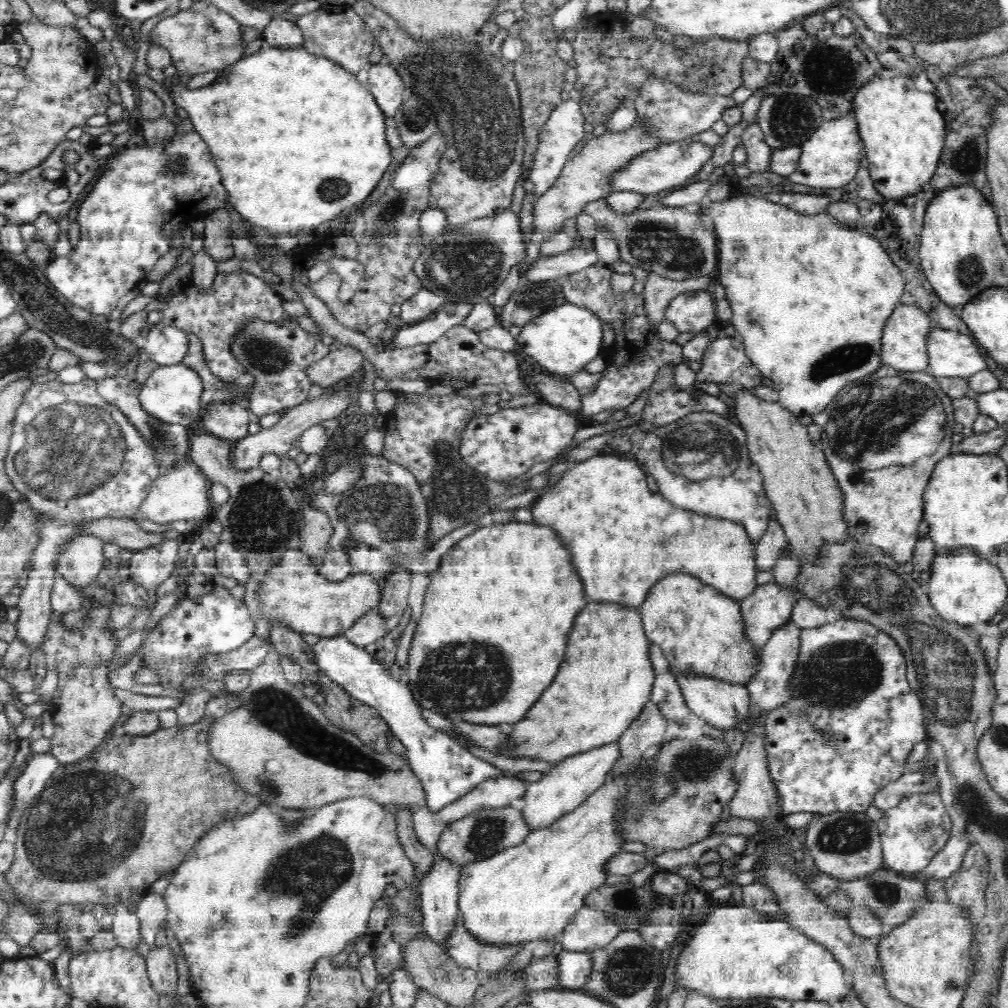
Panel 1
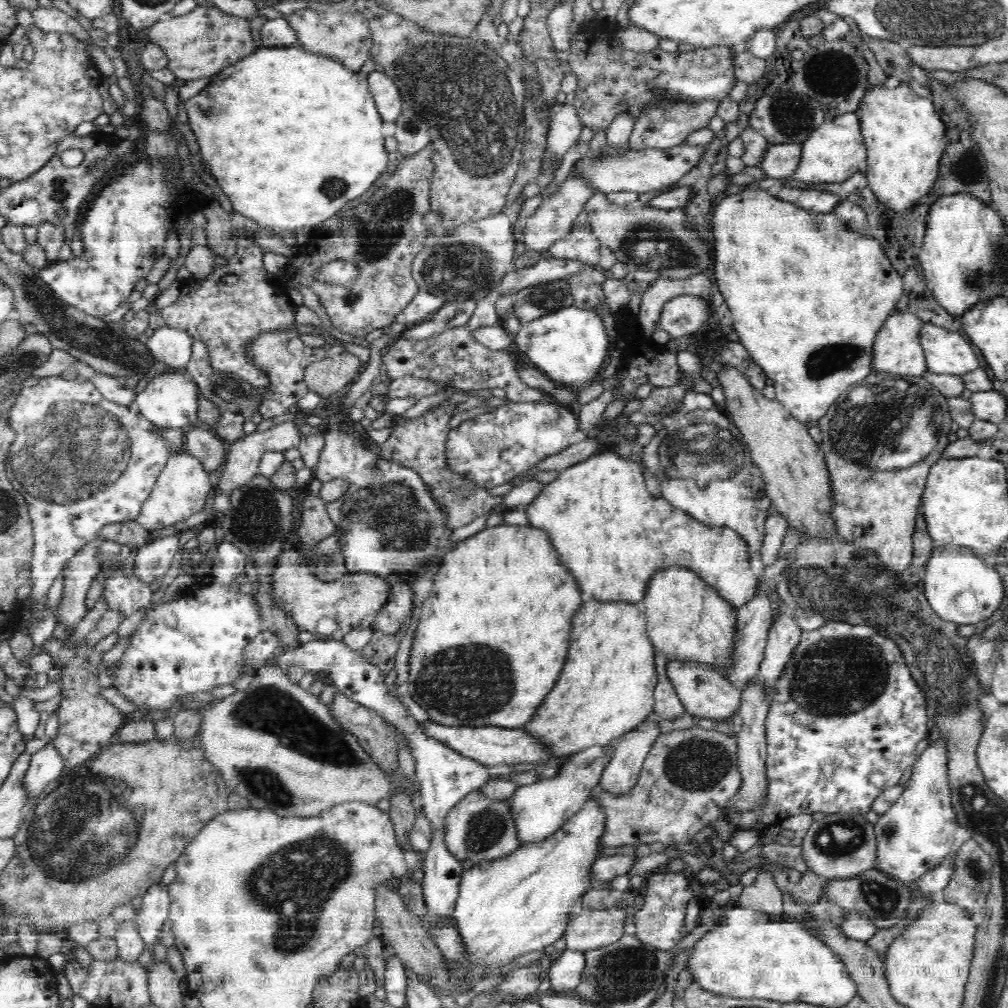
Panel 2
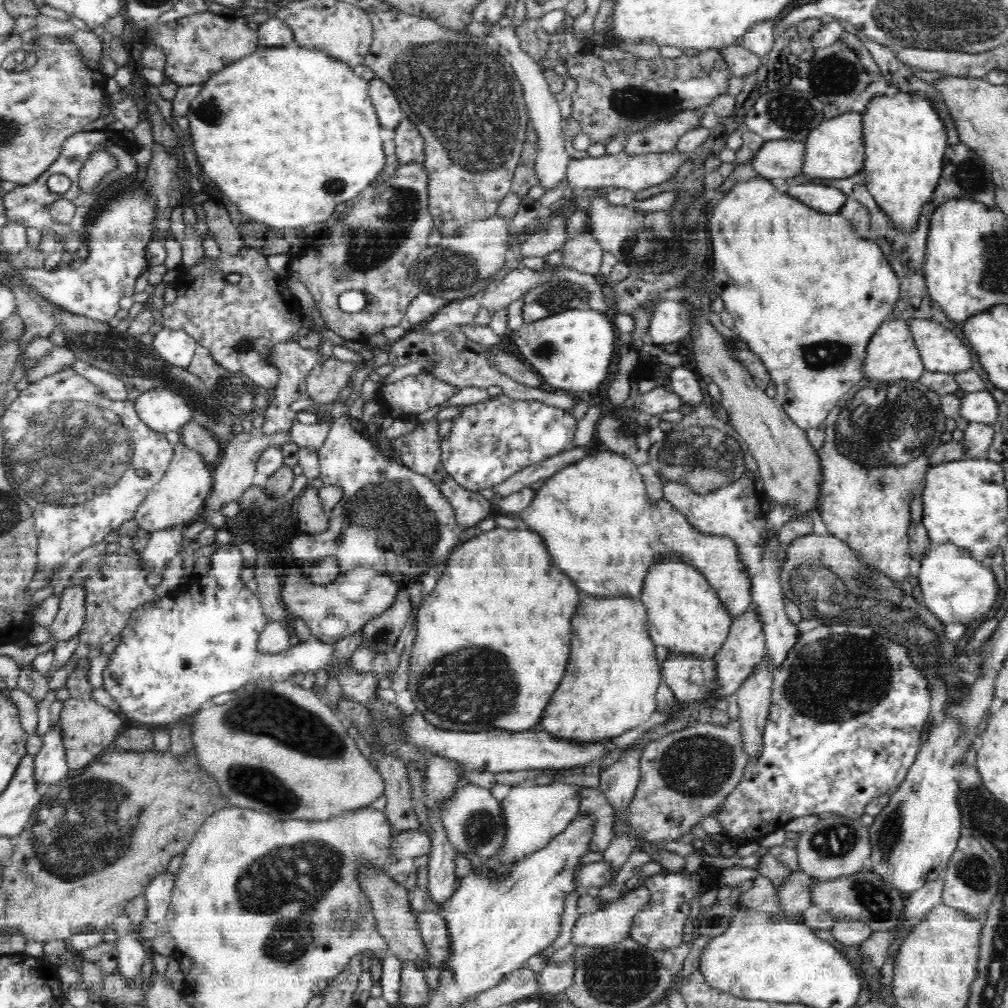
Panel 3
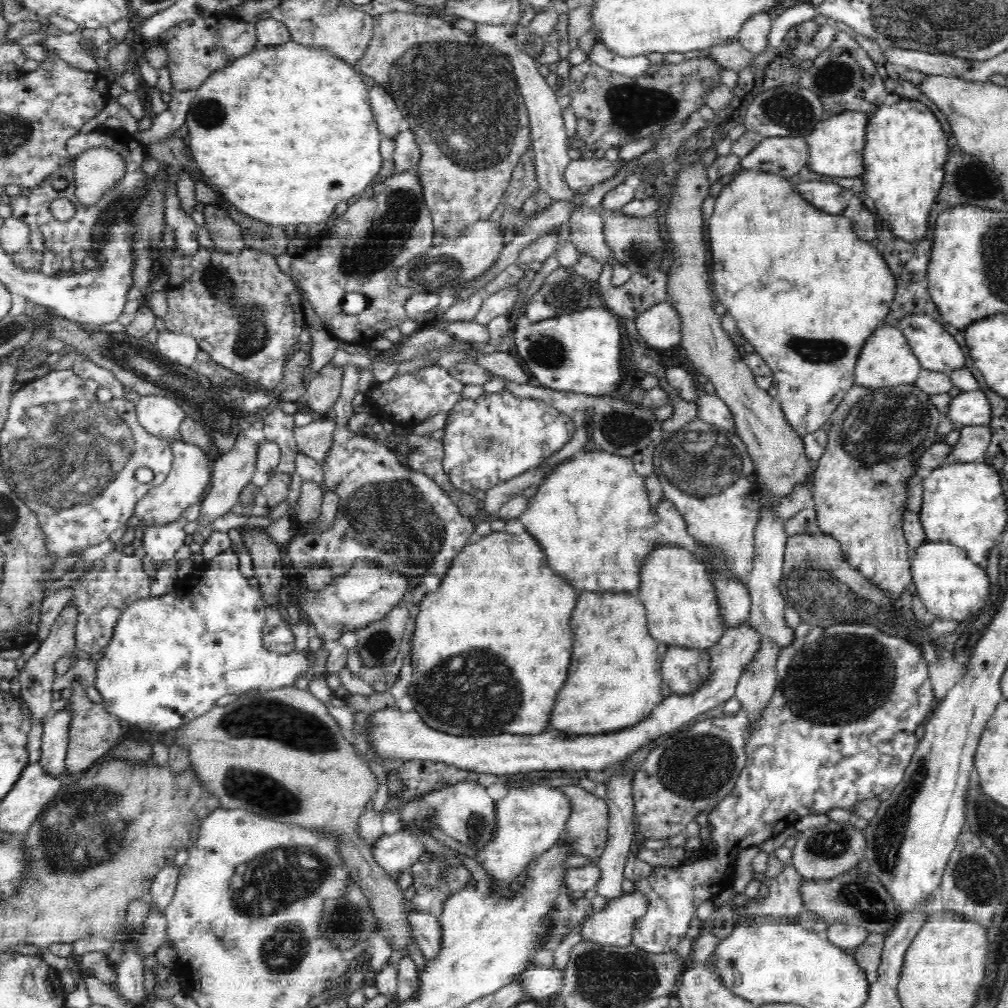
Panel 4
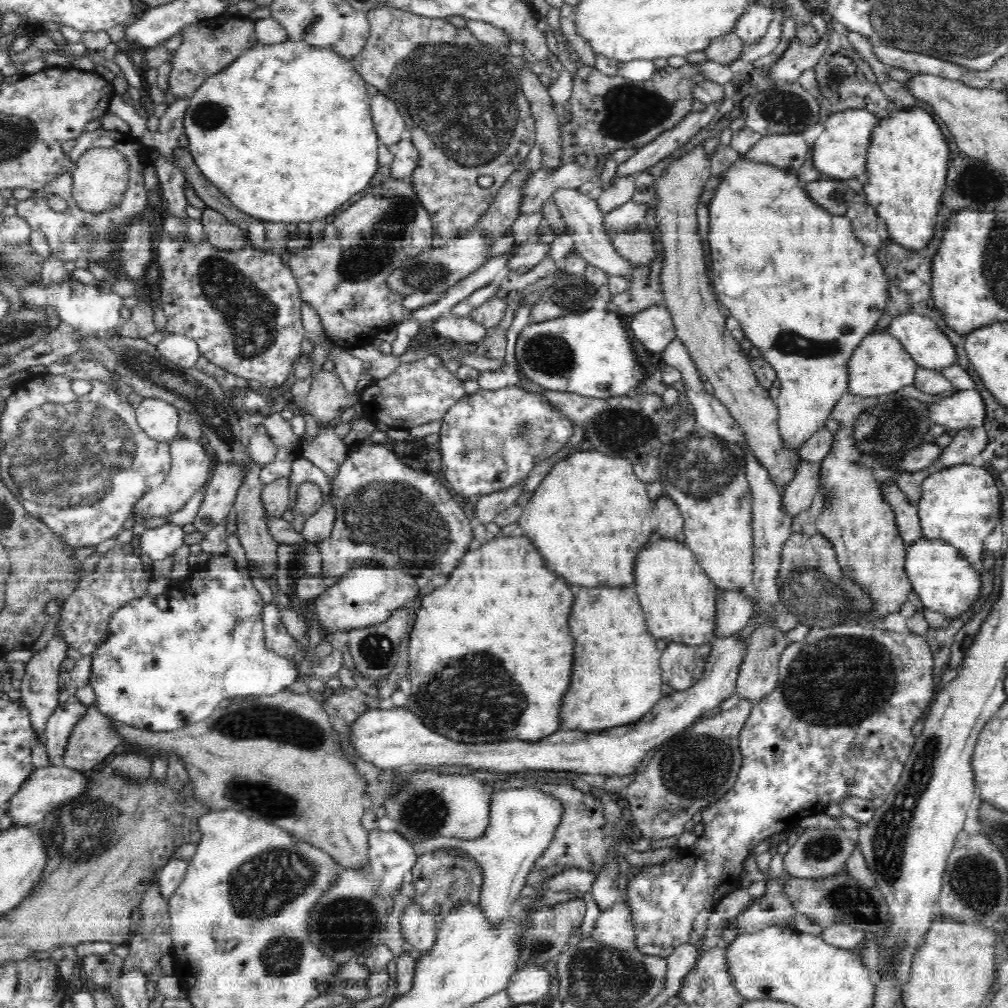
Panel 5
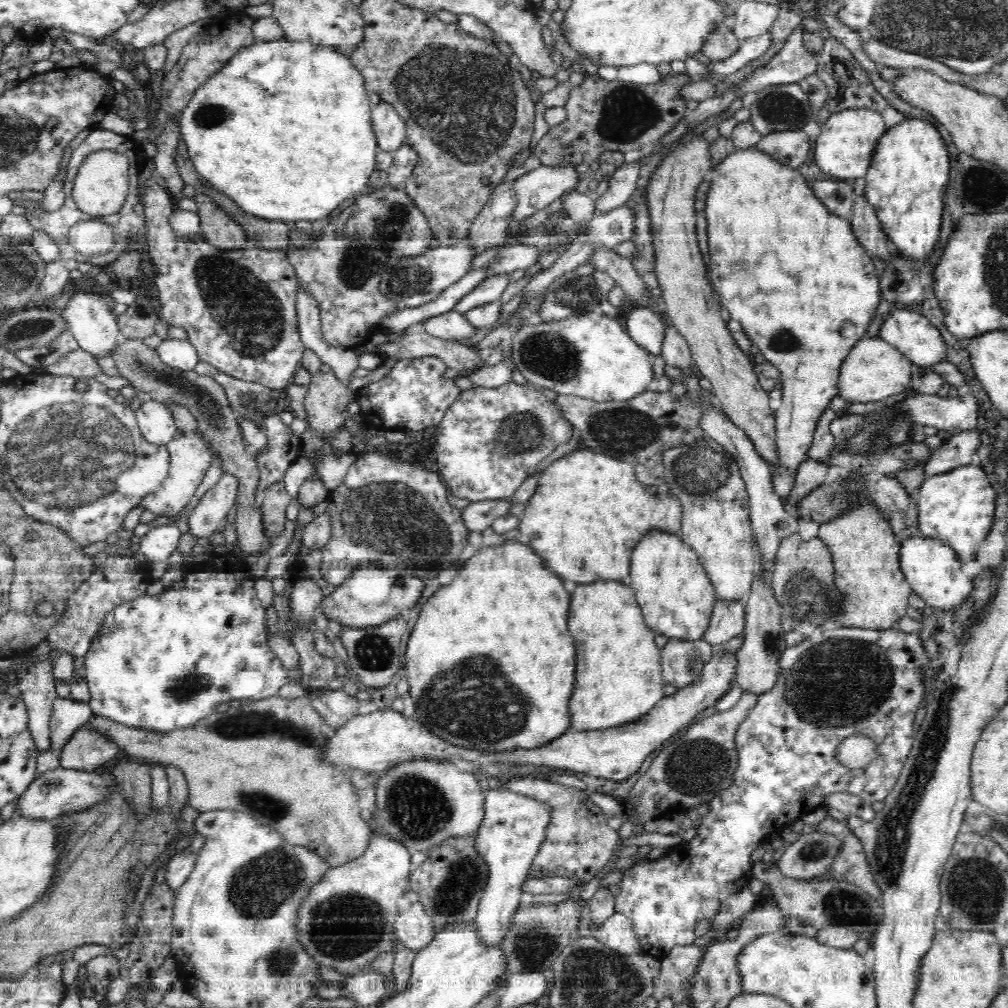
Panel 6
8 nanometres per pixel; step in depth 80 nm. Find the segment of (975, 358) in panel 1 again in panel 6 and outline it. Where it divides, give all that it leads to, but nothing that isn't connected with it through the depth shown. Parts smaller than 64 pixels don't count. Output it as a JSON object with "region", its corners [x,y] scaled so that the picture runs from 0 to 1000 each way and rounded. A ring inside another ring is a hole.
{"region":[[[891,306],[877,317],[871,334],[888,341],[909,365],[933,361],[941,354],[941,345],[933,327],[912,310]]]}

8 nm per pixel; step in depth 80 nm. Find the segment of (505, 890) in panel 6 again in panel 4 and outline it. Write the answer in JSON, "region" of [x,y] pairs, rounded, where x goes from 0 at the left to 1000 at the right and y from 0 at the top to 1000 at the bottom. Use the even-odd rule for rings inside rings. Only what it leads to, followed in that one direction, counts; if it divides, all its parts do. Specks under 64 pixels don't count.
{"region":[[[538,778],[506,783],[503,790],[492,796],[492,823],[488,827],[490,831],[486,832],[478,843],[475,843],[473,839],[470,841],[472,854],[478,858],[484,869],[489,873],[487,875],[488,883],[510,877],[513,868],[521,863],[524,856],[528,856],[533,849],[536,849],[540,844],[544,844],[551,835],[554,835],[562,823],[565,808],[567,808],[567,797],[565,797],[562,788],[554,785],[554,782]]]}

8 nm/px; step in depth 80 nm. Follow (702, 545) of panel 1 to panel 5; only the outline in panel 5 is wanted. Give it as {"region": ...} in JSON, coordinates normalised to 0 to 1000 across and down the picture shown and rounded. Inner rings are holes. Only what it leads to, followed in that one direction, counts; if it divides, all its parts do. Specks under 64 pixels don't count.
{"region":[[[579,443],[550,461],[519,504],[513,518],[519,530],[532,540],[544,563],[563,575],[563,579],[583,583],[629,581],[631,550],[647,536],[647,530],[651,530],[651,534],[666,534],[676,539],[680,535],[679,515],[673,501],[663,491],[645,496],[644,490],[641,490],[641,480],[629,472],[627,462],[627,458],[622,455]],[[712,585],[708,633],[722,633],[742,621],[747,611],[747,594],[736,586]]]}

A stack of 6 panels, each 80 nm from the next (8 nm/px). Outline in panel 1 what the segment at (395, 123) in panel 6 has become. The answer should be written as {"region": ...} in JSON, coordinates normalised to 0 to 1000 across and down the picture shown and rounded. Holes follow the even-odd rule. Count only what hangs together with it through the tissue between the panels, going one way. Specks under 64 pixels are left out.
{"region":[[[388,63],[369,63],[365,70],[364,84],[375,105],[384,117],[391,117],[403,99],[403,87],[395,70],[391,71]]]}

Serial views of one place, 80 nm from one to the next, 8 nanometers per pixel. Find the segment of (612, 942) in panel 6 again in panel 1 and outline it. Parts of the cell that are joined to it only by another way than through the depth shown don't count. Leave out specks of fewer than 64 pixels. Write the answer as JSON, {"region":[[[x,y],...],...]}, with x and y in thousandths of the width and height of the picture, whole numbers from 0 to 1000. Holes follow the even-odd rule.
{"region":[[[579,897],[571,905],[567,914],[563,917],[562,922],[554,933],[557,935],[560,943],[586,945],[588,942],[607,935],[615,925],[616,922],[611,918],[609,913],[606,913],[601,904],[593,904]]]}

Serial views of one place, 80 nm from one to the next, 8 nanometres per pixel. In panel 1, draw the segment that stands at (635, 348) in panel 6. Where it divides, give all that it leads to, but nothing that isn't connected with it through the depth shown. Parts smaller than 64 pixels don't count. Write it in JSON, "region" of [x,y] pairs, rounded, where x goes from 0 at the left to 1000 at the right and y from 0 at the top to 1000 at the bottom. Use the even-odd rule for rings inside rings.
{"region":[[[562,298],[560,301],[557,301],[557,304],[546,309],[540,309],[540,312],[530,315],[518,324],[518,329],[516,329],[513,339],[516,341],[518,349],[530,355],[540,367],[546,370],[546,373],[561,376],[574,368],[580,367],[581,361],[585,361],[591,353],[595,352],[595,349],[598,347],[597,323],[598,318],[592,315],[587,309],[571,304]]]}

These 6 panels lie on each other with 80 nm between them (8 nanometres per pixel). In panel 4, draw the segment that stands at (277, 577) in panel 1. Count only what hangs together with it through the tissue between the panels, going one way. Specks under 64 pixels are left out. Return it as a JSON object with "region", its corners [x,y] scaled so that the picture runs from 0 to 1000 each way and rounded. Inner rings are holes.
{"region":[[[351,562],[344,568],[332,573],[317,587],[304,587],[302,589],[302,607],[306,609],[308,617],[313,621],[315,631],[321,639],[335,635],[339,625],[333,625],[331,619],[341,621],[342,626],[352,626],[361,623],[368,617],[379,615],[395,597],[407,591],[410,578],[403,575],[399,569],[385,567],[380,563],[369,562]]]}

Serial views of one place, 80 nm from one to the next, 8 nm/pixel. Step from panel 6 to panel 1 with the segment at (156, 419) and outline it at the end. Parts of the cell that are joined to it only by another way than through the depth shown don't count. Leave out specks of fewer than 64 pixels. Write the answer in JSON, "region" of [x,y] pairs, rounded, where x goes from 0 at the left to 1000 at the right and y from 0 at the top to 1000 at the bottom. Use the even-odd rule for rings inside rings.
{"region":[[[181,360],[169,362],[158,362],[149,371],[149,375],[140,383],[138,398],[143,407],[153,415],[158,415],[161,419],[179,420],[187,423],[199,414],[199,391],[202,381],[198,378],[198,373],[188,363]]]}

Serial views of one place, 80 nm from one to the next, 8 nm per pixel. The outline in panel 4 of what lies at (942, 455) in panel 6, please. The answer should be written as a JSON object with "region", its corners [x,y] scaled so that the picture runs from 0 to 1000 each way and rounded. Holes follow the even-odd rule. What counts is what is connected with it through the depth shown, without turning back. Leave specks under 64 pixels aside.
{"region":[[[980,422],[955,423],[951,429],[950,438],[944,443],[944,448],[936,462],[948,458],[967,458],[980,447],[984,433]]]}

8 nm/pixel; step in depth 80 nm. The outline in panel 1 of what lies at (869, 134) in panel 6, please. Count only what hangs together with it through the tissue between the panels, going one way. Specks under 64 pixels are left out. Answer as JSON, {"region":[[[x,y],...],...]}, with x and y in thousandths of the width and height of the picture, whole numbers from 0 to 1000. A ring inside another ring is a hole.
{"region":[[[846,113],[825,120],[817,120],[794,146],[795,156],[792,167],[781,177],[784,181],[808,185],[808,187],[839,185],[847,179],[847,175],[853,167],[853,158],[858,155],[858,147]]]}

